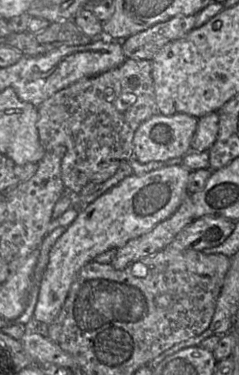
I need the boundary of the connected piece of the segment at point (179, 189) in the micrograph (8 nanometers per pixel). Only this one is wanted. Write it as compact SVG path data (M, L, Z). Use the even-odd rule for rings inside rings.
M181 164L142 175L132 174L89 205L83 206L49 252L49 261L40 281L33 318L45 325L52 323L58 316L78 272L85 264L107 250L124 246L171 216L187 193L190 172L191 170Z

